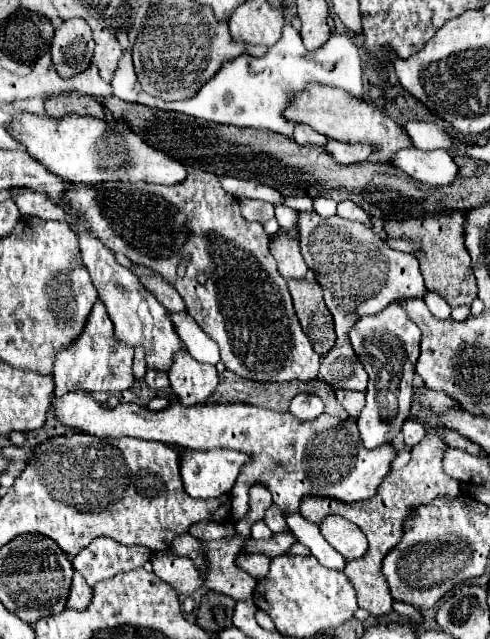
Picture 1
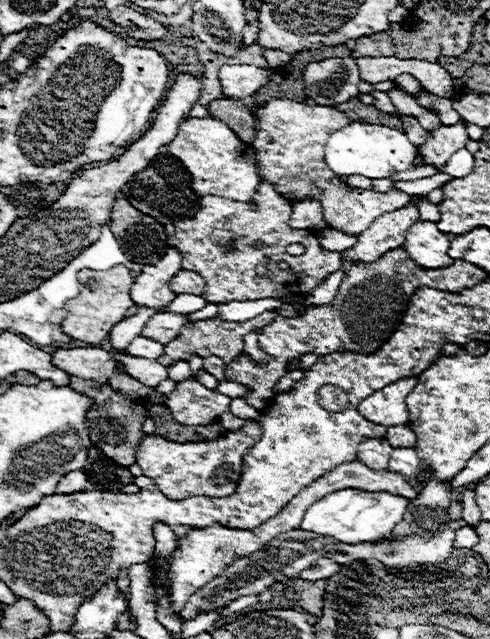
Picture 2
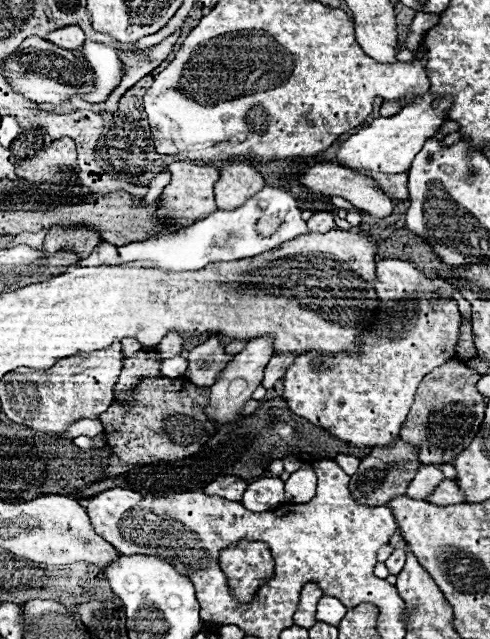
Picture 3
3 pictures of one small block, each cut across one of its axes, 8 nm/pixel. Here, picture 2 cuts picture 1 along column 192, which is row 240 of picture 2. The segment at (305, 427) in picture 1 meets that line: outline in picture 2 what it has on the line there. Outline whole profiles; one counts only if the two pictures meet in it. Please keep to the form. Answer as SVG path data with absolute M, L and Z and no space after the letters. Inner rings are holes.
M416 222L406 232L406 242L402 248L420 268L446 268L454 260L448 256L450 238L436 228L434 222Z

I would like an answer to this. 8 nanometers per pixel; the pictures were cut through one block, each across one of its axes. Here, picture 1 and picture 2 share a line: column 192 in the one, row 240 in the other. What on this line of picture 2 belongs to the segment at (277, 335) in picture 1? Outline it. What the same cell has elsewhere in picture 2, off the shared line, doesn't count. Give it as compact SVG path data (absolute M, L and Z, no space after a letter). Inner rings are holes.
M260 182L258 190L254 192L254 198L248 200L248 202L236 202L236 200L230 200L230 198L220 198L220 196L202 196L198 200L198 212L188 218L188 220L180 220L176 222L176 230L174 234L170 236L170 246L174 246L180 254L182 254L182 268L184 270L194 270L198 274L202 274L202 278L206 280L206 290L204 290L204 298L208 302L230 302L230 300L260 300L260 298L286 298L286 296L294 296L294 298L302 298L302 296L308 296L314 288L318 288L332 272L340 270L342 268L342 252L330 252L330 250L324 250L314 234L314 230L296 230L296 228L290 228L290 214L292 214L292 202L286 200L282 194L278 194L274 190L274 186L270 182ZM290 244L302 244L306 250L304 254L298 254L298 256L292 256L288 254L288 246Z

